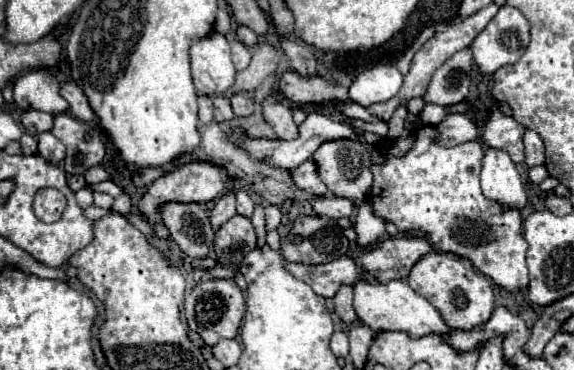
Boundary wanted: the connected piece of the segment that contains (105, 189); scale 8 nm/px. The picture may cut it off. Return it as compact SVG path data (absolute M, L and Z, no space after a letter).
M102 181L102 183L96 183L96 185L90 185L92 191L100 191L100 193L108 193L112 197L118 197L120 193L124 193L114 181Z

